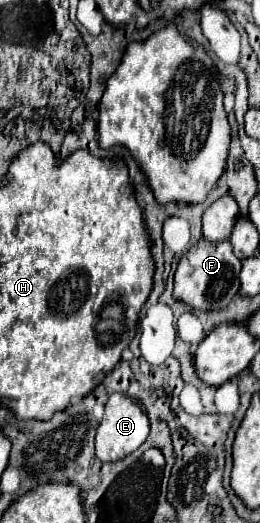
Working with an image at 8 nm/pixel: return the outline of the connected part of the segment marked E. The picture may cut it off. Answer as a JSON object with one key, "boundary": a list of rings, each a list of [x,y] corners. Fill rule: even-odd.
{"boundary":[[[114,393],[106,403],[104,419],[100,421],[100,427],[96,431],[96,457],[102,461],[118,461],[132,451],[136,451],[148,437],[150,423],[146,415],[146,407],[138,403],[138,399],[132,399],[124,393]]]}

